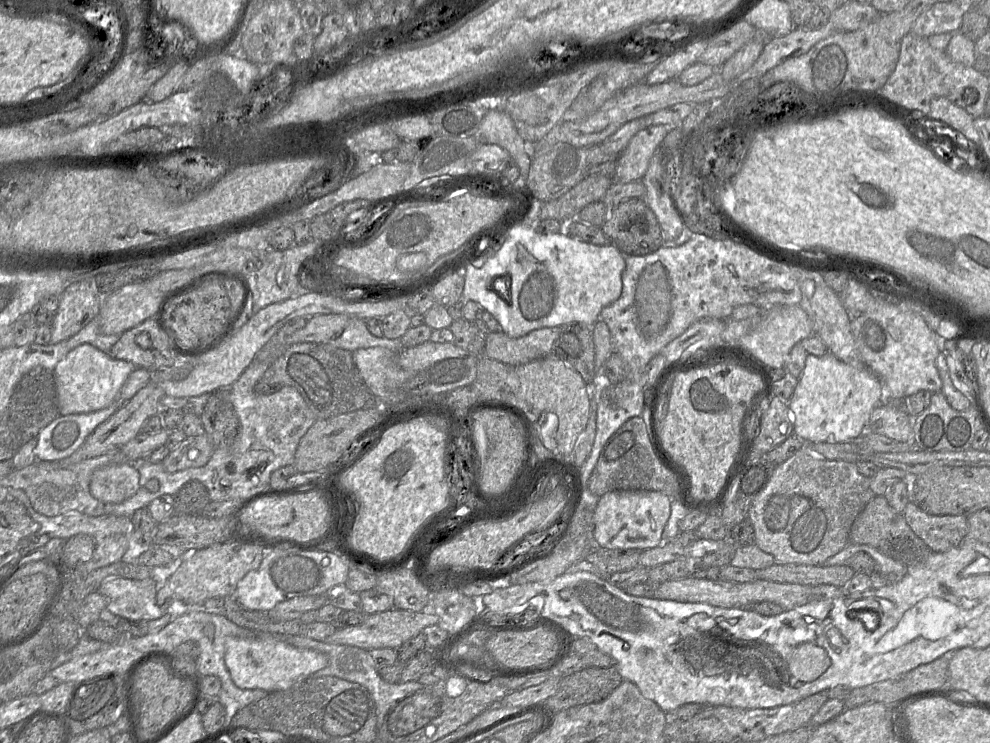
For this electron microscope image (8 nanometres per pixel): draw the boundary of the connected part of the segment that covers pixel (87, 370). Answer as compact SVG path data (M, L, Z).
M90 344L77 346L55 367L60 415L89 413L110 406L118 399L124 382L135 369L132 363L112 358Z

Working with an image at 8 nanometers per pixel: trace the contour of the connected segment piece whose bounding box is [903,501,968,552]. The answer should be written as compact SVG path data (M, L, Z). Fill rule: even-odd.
M909 501L903 512L908 526L932 552L946 552L960 545L968 532L965 515L930 515Z

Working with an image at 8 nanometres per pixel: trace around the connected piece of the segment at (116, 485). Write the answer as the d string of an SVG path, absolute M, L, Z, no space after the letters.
M122 462L95 470L90 480L91 494L102 503L121 503L139 489L137 464Z

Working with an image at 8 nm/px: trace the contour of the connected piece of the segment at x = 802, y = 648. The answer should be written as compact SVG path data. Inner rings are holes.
M806 642L794 648L786 670L788 679L795 679L795 686L800 687L819 678L830 665L831 660L825 649L814 643Z

